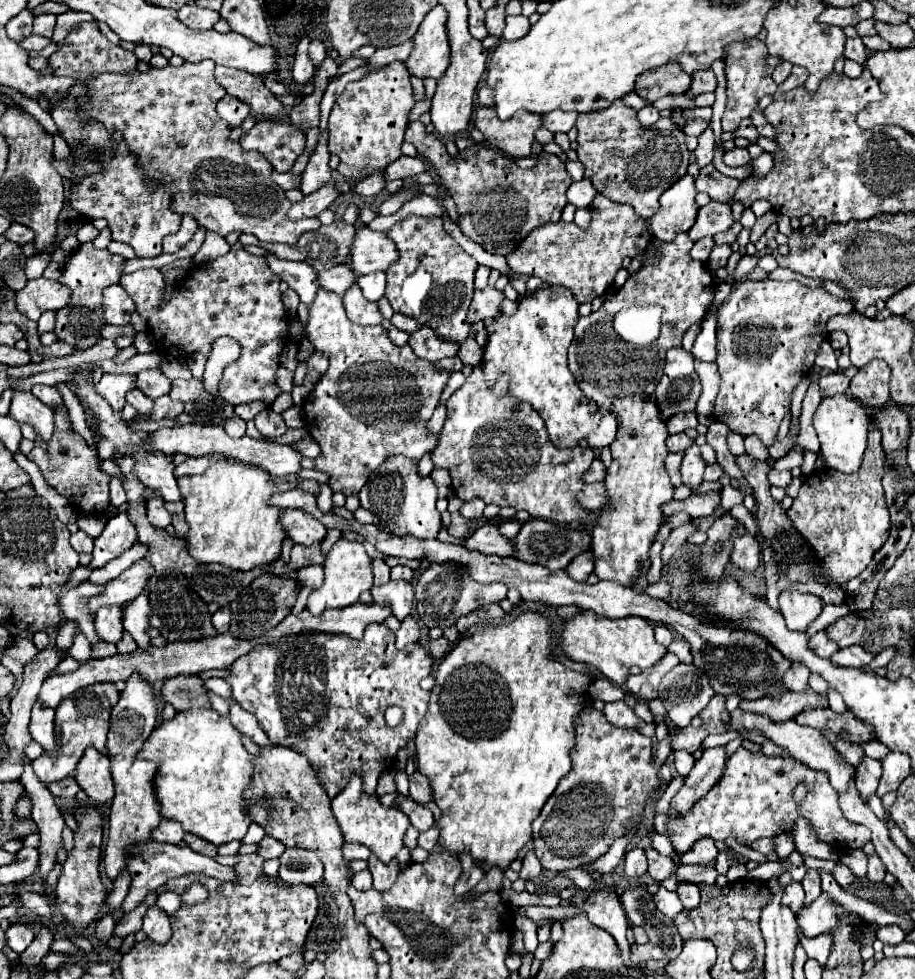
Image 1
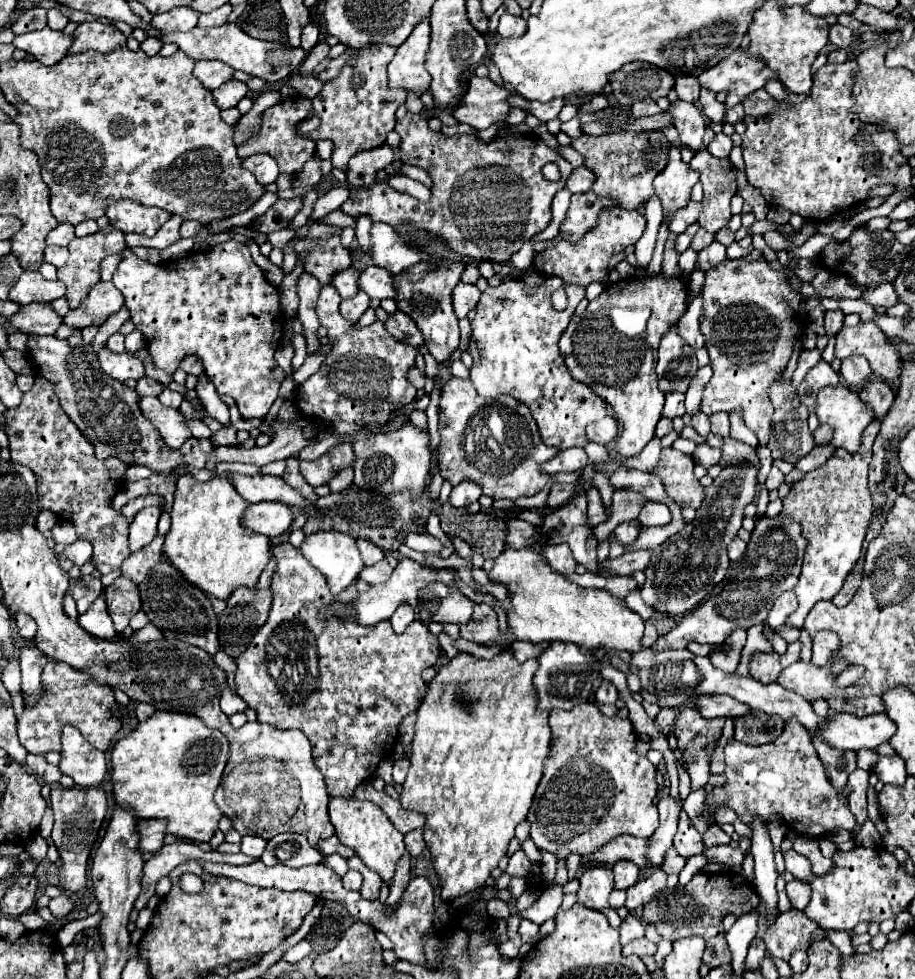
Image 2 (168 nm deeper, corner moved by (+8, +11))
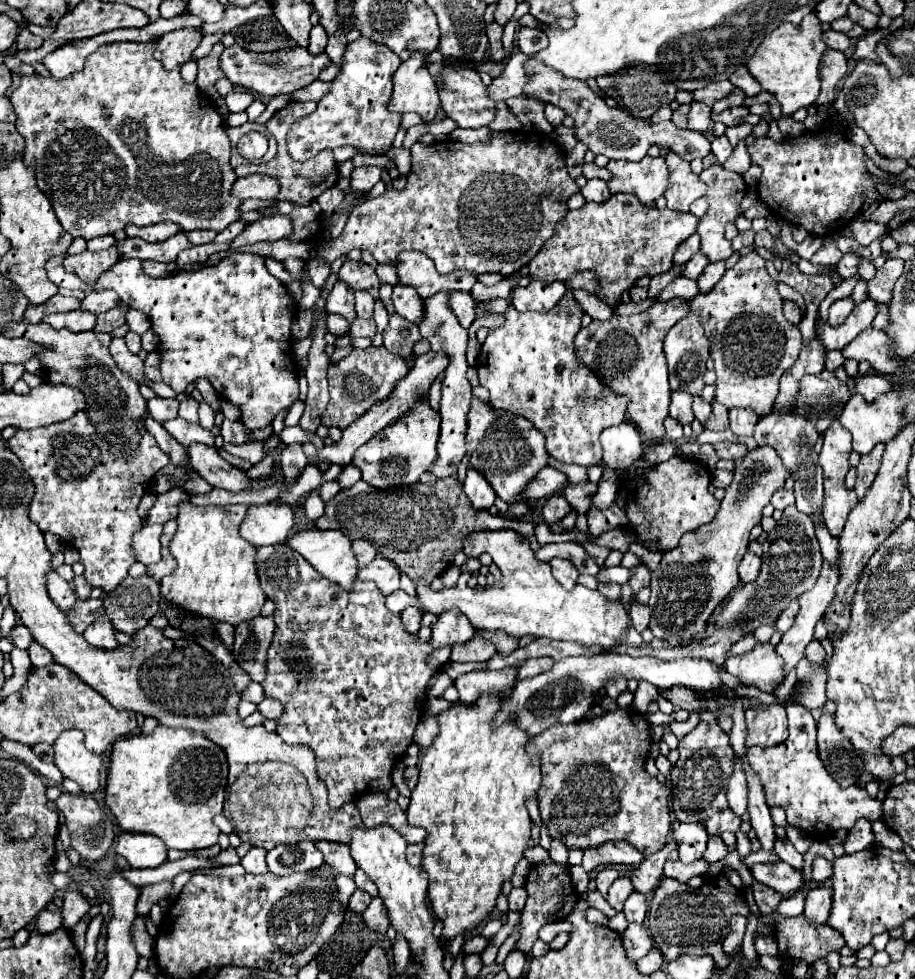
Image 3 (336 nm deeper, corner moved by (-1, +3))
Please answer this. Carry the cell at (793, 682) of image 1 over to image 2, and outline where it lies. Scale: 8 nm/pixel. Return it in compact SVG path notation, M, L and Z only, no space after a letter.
M767 623L763 625L763 635L767 637L767 641L771 643L771 647L773 647L773 651L775 651L775 653L783 655L783 653L787 651L787 641L785 641L783 637L779 637L779 635L775 633L775 629L771 629Z

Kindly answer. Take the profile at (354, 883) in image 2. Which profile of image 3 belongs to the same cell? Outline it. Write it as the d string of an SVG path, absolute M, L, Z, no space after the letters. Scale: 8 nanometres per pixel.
M356 889L354 895L350 897L350 909L356 911L356 913L362 913L362 911L368 907L368 901L370 901L370 899L372 899L372 897L370 897L368 893L364 893L362 889Z

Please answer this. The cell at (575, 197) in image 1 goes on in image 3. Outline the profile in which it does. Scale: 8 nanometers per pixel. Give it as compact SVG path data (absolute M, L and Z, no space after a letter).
M588 179L588 183L582 187L580 193L584 195L586 201L596 201L596 203L606 201L606 199L610 197L608 185L606 185L606 181L602 181L602 179Z

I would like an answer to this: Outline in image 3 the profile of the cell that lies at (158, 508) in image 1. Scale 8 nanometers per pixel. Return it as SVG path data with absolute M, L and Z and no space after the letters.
M146 523L136 535L134 535L134 551L136 559L144 565L160 561L160 535L162 535L162 525L152 525Z

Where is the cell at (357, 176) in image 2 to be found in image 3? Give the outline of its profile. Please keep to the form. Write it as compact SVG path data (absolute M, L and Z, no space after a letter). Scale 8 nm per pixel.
M356 167L350 175L350 189L354 193L370 193L370 189L382 179L380 167Z

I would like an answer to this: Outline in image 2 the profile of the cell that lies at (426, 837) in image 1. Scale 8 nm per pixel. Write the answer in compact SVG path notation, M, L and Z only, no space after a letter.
M417 829L417 831L411 831L409 835L405 835L405 847L407 847L409 855L411 855L413 859L417 859L417 857L423 853L423 849L425 849L423 831Z

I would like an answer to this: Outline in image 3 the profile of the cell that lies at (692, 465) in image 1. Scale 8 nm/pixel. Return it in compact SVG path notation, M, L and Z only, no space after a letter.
M674 455L668 461L658 463L640 479L624 483L612 509L590 509L586 513L588 531L592 535L600 535L616 527L630 527L640 535L642 545L654 551L674 549L686 531L698 529L700 525L712 521L712 517L716 515L720 501L708 491L708 485L710 473L706 467L700 467L684 457Z

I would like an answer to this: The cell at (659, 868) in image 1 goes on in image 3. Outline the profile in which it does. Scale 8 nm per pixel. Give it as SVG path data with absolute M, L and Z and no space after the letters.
M608 841L604 845L598 845L596 849L586 849L584 851L584 861L582 867L584 871L592 871L600 865L632 865L638 867L644 861L644 855L628 845L626 841Z

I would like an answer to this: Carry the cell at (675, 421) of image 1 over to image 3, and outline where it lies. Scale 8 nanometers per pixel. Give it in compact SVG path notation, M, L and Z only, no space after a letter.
M672 393L670 415L672 415L676 421L680 421L682 425L690 425L690 423L694 421L692 397L688 397L688 393Z

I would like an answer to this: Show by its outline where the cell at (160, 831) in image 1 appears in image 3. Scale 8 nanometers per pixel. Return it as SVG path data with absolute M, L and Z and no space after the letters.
M120 833L116 843L116 853L126 857L132 867L160 867L166 861L164 841L148 833Z

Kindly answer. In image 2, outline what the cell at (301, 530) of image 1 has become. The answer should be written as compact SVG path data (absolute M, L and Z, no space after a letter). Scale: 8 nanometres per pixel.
M277 501L251 503L241 517L241 525L245 529L267 535L269 539L275 539L275 537L283 535L289 529L291 523L293 523L291 507L283 505L283 503L277 503Z

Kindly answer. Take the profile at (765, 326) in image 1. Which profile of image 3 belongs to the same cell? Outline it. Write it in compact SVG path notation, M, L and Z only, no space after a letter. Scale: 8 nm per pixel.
M748 253L740 257L740 261L728 269L722 279L714 285L708 293L698 293L690 301L692 311L700 311L702 325L706 337L712 345L710 357L716 363L716 397L714 401L724 407L752 407L758 417L766 417L772 413L774 399L778 397L778 381L782 373L794 365L798 353L802 349L802 335L800 329L790 323L782 313L784 299L776 289L776 281L770 277L764 259L758 253Z

